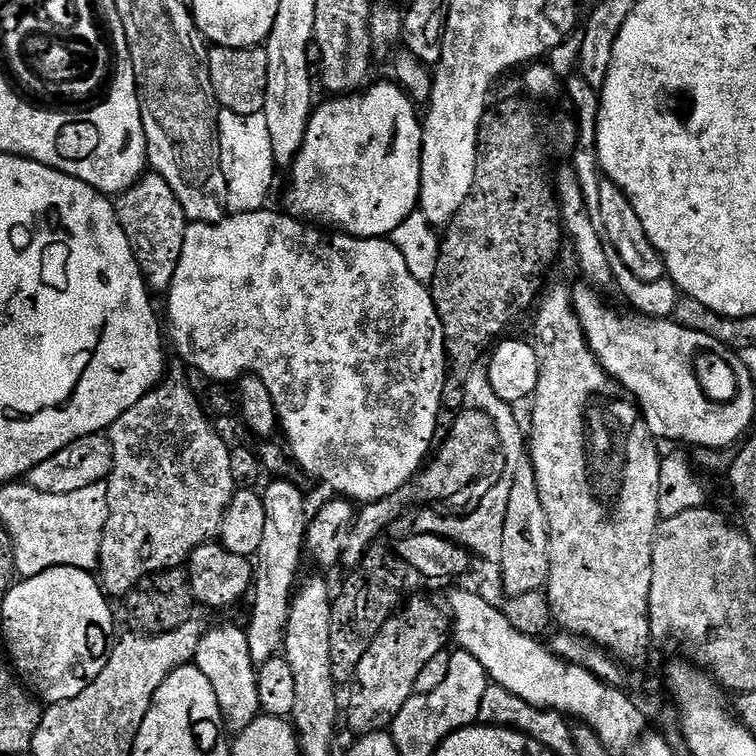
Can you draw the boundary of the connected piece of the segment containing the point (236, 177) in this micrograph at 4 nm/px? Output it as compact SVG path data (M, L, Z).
M221 111L220 161L222 174L226 174L229 213L261 211L267 205L264 203L272 192L272 183L278 171L274 150L270 146L270 130L266 127L263 112L243 117L242 114Z

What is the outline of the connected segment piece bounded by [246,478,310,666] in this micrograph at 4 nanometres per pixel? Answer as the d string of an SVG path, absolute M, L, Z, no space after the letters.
M276 478L268 489L263 489L266 506L266 531L262 533L262 546L254 557L254 579L250 593L252 617L246 623L250 658L259 666L281 651L284 627L288 624L288 610L292 607L294 589L297 587L296 570L306 550L306 537L310 508L304 505L304 496L296 484Z

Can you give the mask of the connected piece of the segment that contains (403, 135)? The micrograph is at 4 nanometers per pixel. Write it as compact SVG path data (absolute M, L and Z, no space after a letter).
M396 82L390 84L376 84L365 87L355 94L340 94L335 98L328 98L324 105L317 107L310 119L308 119L308 129L304 135L302 146L298 150L296 160L291 164L288 176L288 193L284 196L283 207L287 215L295 216L298 220L303 220L312 226L319 226L324 230L335 230L337 233L346 236L358 236L361 240L374 240L377 238L391 237L398 226L406 218L410 218L417 211L420 203L420 179L422 178L422 146L424 145L424 126L421 117L416 117L417 105L413 103L412 97Z

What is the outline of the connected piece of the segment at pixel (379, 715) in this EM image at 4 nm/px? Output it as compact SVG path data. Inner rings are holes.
M428 600L408 602L382 626L366 654L362 655L355 679L350 684L352 693L348 696L348 704L346 700L346 716L348 712L348 724L357 737L391 725L398 710L402 710L415 693L418 674L422 674L426 662L430 662L434 654L445 651L444 643L450 640L450 620L441 609L440 613Z

